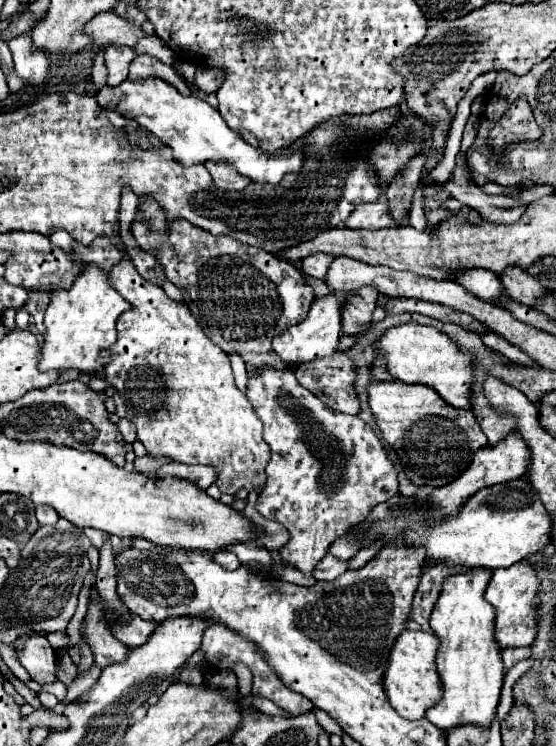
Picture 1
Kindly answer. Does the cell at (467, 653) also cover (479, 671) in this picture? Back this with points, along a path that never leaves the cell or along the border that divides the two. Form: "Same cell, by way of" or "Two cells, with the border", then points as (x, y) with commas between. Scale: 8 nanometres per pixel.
Same cell, by way of (479, 658)

